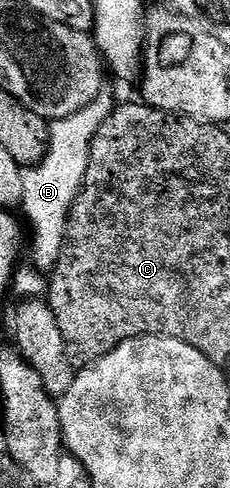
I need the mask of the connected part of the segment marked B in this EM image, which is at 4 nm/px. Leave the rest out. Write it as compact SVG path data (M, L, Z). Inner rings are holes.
M103 91L88 107L76 111L76 115L68 115L64 119L53 122L49 126L49 140L46 143L46 154L40 164L21 170L23 179L23 197L21 211L26 212L30 220L28 225L29 264L42 274L54 272L60 259L60 251L66 242L66 224L70 218L70 209L82 190L82 180L88 171L90 145L94 141L96 131L110 118L116 101Z

